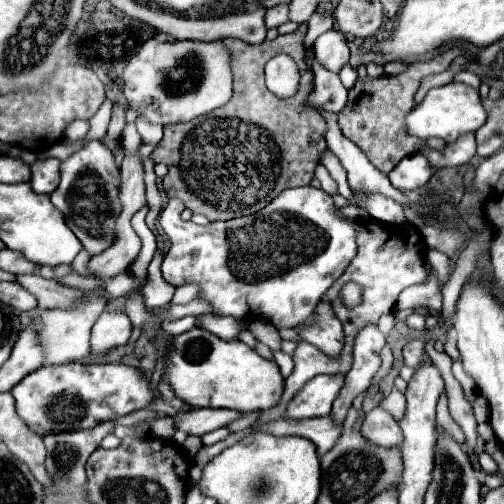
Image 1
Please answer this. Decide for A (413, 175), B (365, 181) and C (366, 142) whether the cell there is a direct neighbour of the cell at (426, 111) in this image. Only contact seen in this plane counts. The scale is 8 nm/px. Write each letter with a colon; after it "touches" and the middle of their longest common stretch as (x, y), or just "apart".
A: apart
B: apart
C: touches (415, 135)

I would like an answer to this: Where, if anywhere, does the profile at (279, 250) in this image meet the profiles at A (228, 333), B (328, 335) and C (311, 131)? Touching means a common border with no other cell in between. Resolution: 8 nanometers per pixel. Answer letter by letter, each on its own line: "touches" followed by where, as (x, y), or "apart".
A: touches (224, 316)
B: touches (316, 307)
C: touches (263, 207)

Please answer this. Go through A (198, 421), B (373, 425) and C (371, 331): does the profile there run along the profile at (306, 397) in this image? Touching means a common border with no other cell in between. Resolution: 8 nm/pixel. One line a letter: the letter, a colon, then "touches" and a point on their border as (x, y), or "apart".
A: apart
B: apart
C: touches (338, 393)

